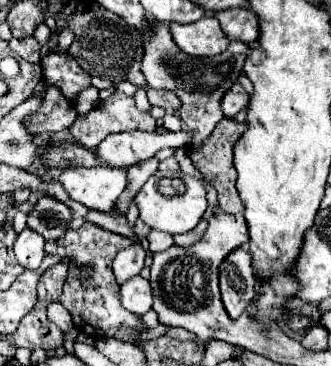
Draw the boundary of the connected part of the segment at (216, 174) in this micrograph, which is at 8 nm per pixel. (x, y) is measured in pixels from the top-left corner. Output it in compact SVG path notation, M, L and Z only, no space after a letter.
M223 119L217 123L217 127L213 129L213 133L207 137L207 141L203 141L203 145L191 145L187 147L187 155L191 157L193 165L201 171L203 179L217 189L219 193L219 207L227 213L241 213L245 207L239 199L239 193L235 189L235 181L237 181L237 173L235 173L235 167L233 167L233 161L231 161L231 153L233 153L233 145L235 141L241 137L243 129L247 125L245 123L235 123L231 119Z

